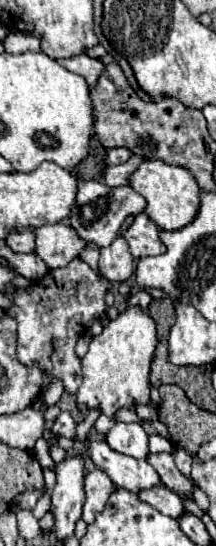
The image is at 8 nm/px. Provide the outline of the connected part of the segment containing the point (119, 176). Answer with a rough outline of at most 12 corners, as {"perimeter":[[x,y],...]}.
{"perimeter":[[132,155],[126,163],[106,167],[102,181],[110,187],[128,185],[144,159]]}

